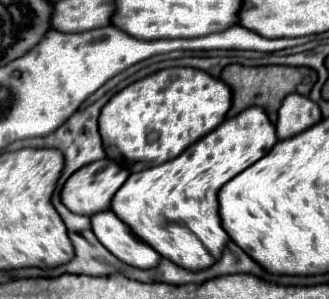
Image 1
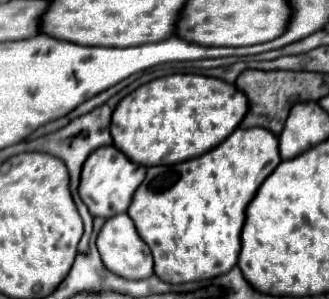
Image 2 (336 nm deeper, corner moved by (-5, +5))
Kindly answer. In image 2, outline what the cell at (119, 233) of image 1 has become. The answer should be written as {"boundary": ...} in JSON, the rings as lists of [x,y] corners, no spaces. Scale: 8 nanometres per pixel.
{"boundary":[[[120,213],[116,217],[110,217],[106,219],[104,227],[100,229],[98,233],[98,251],[100,251],[100,257],[106,265],[106,269],[112,269],[116,275],[124,277],[124,279],[144,279],[144,277],[150,277],[154,271],[152,271],[152,253],[148,249],[148,245],[140,239],[138,231],[134,229],[134,223],[132,219],[126,215],[126,213]]]}

